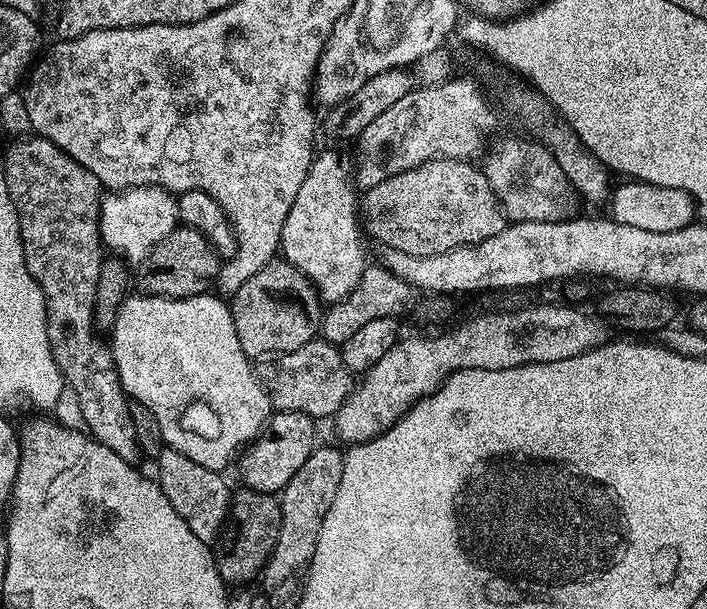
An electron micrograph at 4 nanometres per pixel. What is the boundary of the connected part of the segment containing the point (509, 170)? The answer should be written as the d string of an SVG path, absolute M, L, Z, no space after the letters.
M527 139L500 140L496 145L493 143L483 157L484 177L490 182L505 217L512 222L558 222L573 219L577 215L576 189L566 178L562 166L558 166L552 149L544 147L535 139Z

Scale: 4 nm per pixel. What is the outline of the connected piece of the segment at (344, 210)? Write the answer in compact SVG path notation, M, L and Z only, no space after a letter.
M317 151L306 178L302 178L302 186L298 186L298 194L294 194L294 206L290 206L286 220L282 222L280 252L283 259L293 264L314 285L321 301L335 302L346 298L346 294L350 294L350 290L354 290L354 286L358 286L362 278L366 267L364 240L366 241L366 236L362 231L358 188L354 183L353 173L344 165L344 160L338 153Z

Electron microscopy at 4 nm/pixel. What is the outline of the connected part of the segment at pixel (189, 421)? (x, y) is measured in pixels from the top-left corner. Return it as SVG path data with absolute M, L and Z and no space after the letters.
M213 294L186 298L139 295L124 297L110 329L114 366L124 392L158 418L167 447L186 454L186 458L198 462L198 466L206 466L206 470L223 473L224 467L231 460L233 463L241 451L263 433L264 425L274 411L253 361L246 350L242 350L242 342L238 342L229 301Z

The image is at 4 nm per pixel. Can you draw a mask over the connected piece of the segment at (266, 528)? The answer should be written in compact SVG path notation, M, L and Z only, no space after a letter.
M247 486L235 489L232 503L228 505L228 518L214 541L214 555L221 578L225 582L232 582L248 580L252 575L255 577L276 544L279 529L280 502L273 493L259 492Z

